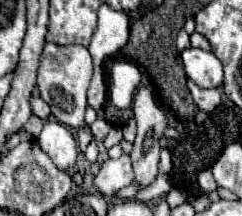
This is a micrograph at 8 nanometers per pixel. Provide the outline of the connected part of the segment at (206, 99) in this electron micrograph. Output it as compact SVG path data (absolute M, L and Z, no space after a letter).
M188 81L188 89L190 89L192 99L200 111L210 113L214 107L220 105L220 91L218 89L202 89L194 81Z

